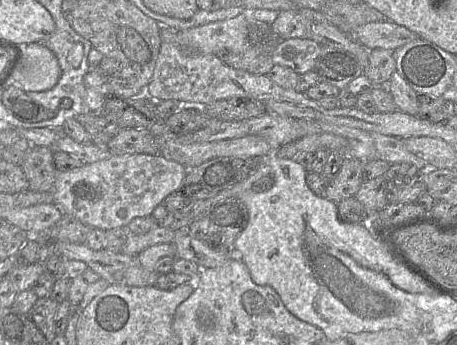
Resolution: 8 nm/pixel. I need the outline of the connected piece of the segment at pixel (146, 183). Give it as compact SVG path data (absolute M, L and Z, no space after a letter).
M161 154L111 155L103 161L85 164L79 169L59 172L52 189L53 203L61 209L63 215L71 215L91 228L126 228L134 218L151 216L168 195L180 190L187 173L188 168Z

